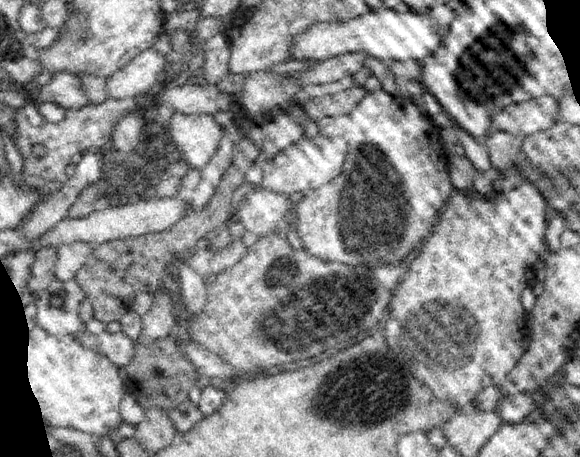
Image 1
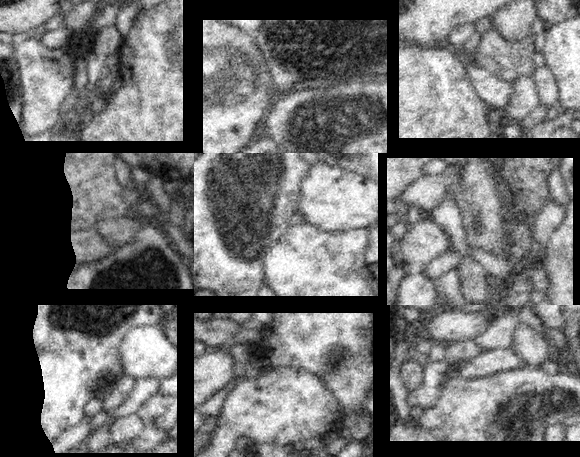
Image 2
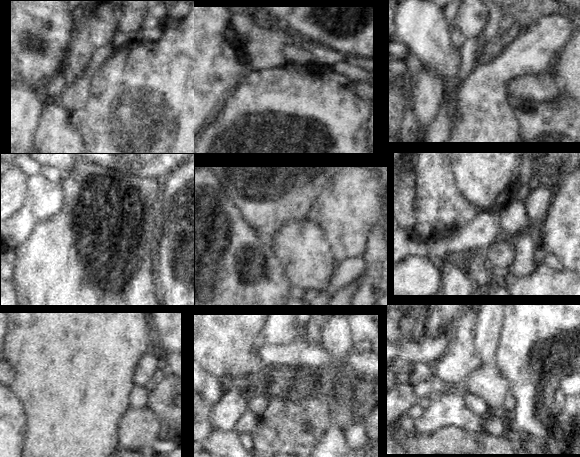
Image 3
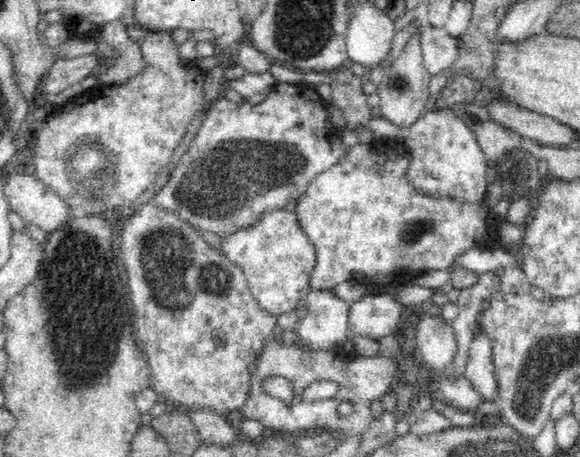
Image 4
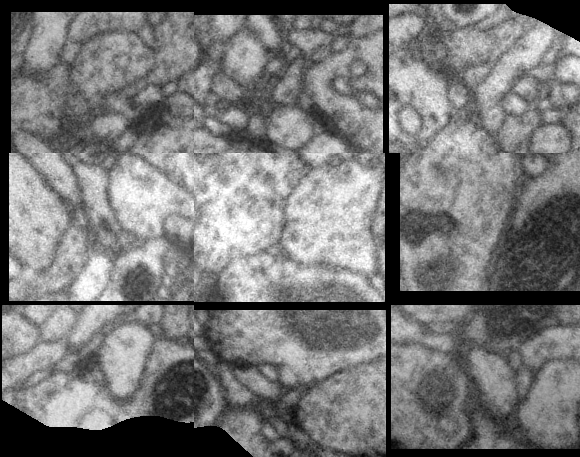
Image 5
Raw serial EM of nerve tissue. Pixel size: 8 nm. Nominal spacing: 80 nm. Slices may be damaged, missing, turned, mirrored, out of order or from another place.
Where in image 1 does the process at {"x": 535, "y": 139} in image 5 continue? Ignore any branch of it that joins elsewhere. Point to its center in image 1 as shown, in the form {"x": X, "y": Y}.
{"x": 156, "y": 432}

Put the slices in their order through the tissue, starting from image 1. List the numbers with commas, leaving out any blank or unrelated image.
1, 3, 2, 4, 5

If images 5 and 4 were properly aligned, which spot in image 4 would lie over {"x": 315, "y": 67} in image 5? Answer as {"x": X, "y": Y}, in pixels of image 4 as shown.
{"x": 383, "y": 386}

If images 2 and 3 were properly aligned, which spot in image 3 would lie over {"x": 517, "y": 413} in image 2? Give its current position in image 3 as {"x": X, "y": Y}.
{"x": 544, "y": 360}

